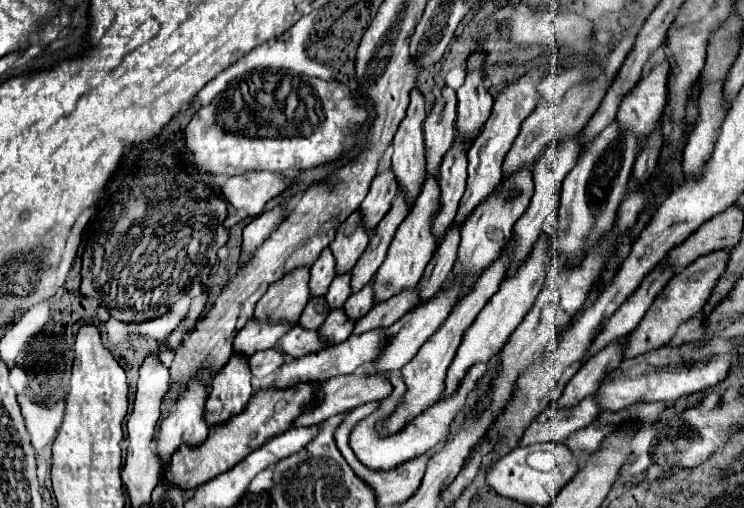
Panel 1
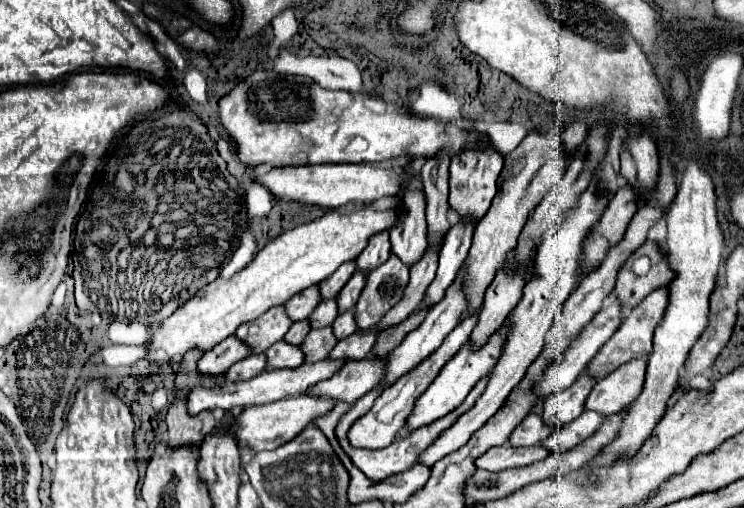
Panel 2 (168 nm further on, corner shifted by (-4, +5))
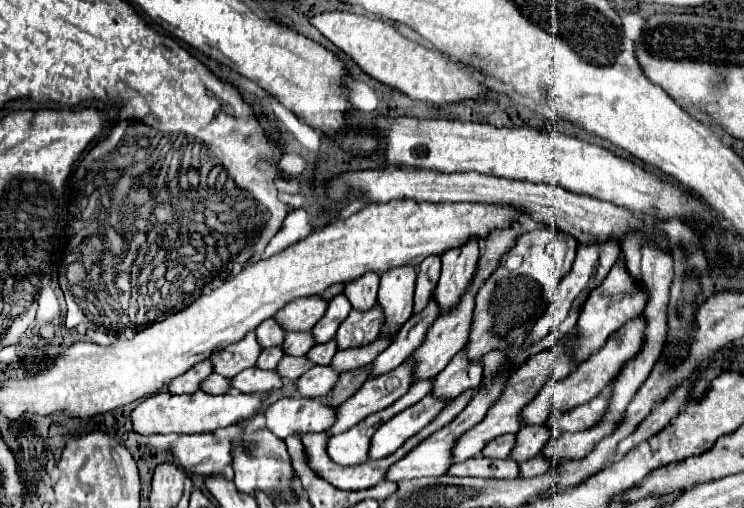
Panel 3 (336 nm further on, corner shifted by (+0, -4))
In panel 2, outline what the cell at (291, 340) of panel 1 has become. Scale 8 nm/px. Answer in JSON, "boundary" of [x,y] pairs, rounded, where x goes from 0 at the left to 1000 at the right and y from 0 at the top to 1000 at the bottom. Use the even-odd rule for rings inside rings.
{"boundary":[[[379,669],[358,693],[358,724],[401,724],[406,713],[403,681],[387,681]]]}

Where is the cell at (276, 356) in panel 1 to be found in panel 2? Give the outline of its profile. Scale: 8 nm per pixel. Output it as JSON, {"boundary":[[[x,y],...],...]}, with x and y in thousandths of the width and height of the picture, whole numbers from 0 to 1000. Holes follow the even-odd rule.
{"boundary":[[[336,697],[333,705],[312,717],[304,732],[301,744],[306,752],[323,752],[323,748],[333,748],[341,744],[344,736],[355,732],[355,697]]]}

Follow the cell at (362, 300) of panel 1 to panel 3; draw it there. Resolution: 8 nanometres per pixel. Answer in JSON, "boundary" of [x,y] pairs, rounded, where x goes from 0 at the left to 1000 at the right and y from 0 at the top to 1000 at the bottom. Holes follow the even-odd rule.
{"boundary":[[[444,667],[441,675],[422,679],[422,683],[414,691],[414,703],[417,703],[425,719],[441,719],[449,699],[452,699],[452,667]]]}

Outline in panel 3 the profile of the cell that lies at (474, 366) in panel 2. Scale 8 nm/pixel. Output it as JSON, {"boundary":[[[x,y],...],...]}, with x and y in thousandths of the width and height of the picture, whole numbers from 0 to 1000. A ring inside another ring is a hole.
{"boundary":[[[575,774],[567,789],[527,821],[527,829],[516,833],[500,860],[497,904],[511,904],[530,892],[546,864],[567,848],[602,793],[605,785],[586,785],[581,774]]]}

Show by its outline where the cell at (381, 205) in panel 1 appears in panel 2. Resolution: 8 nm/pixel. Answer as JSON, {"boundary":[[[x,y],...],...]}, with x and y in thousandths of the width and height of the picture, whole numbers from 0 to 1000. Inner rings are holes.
{"boundary":[[[505,461],[505,469],[500,469],[500,476],[495,476],[495,488],[489,492],[489,500],[484,500],[484,508],[478,508],[478,535],[497,539],[508,524],[513,524],[522,508],[524,508],[522,461]]]}

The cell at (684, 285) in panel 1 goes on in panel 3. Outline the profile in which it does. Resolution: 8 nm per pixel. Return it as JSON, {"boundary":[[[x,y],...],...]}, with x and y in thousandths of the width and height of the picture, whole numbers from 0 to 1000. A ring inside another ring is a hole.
{"boundary":[[[852,624],[839,644],[833,644],[828,656],[823,656],[823,663],[817,667],[817,675],[804,695],[793,699],[785,715],[780,715],[780,722],[774,722],[774,730],[763,746],[739,750],[718,781],[718,789],[704,801],[702,829],[707,837],[734,833],[737,817],[755,817],[758,809],[766,809],[769,801],[790,793],[806,770],[812,770],[823,754],[823,746],[833,734],[833,722],[839,722],[839,715],[844,715],[844,707],[849,707],[849,699],[855,699],[855,691],[860,691],[860,675],[866,675],[866,628]]]}

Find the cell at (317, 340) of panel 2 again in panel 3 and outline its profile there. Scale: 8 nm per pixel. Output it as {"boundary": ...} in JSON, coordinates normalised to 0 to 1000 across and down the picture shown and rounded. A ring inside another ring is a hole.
{"boundary":[[[382,699],[382,707],[374,715],[371,730],[376,734],[379,746],[384,750],[401,750],[403,738],[409,738],[414,726],[419,726],[422,715],[409,699],[409,703],[392,703],[392,699]]]}

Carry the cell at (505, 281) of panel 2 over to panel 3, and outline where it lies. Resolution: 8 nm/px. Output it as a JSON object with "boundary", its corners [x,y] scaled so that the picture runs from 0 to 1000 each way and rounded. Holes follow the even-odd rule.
{"boundary":[[[624,687],[608,703],[602,722],[589,734],[581,774],[586,781],[610,785],[626,766],[640,766],[648,750],[648,711],[645,715],[624,715]]]}

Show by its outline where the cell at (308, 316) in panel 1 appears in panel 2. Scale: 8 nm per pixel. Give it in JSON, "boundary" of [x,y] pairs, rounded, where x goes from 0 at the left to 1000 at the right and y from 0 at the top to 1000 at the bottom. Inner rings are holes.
{"boundary":[[[409,630],[409,634],[395,634],[392,642],[390,642],[390,650],[384,654],[384,661],[382,661],[382,673],[387,673],[387,677],[392,677],[392,681],[401,681],[409,665],[411,665],[411,657],[417,654],[417,642],[414,642],[414,630]]]}

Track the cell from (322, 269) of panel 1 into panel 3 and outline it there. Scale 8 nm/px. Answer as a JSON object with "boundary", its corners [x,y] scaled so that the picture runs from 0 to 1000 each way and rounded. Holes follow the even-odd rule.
{"boundary":[[[358,628],[355,636],[349,636],[349,644],[344,644],[344,663],[349,671],[352,683],[368,683],[368,679],[379,679],[382,675],[382,644],[376,644],[376,636],[371,636],[371,628]]]}

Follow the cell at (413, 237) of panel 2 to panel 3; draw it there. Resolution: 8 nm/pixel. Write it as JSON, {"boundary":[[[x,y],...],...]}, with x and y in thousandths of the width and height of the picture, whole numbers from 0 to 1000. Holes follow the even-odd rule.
{"boundary":[[[530,526],[527,533],[516,533],[516,541],[511,545],[508,593],[516,604],[516,620],[519,620],[519,636],[513,644],[516,656],[527,659],[554,620],[556,565],[559,565],[556,526]]]}

